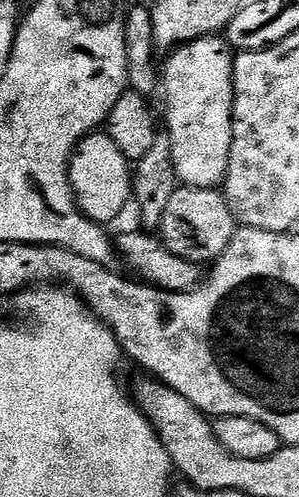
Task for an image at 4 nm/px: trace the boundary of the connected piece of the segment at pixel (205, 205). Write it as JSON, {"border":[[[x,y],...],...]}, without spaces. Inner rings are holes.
{"border":[[[179,185],[178,189],[172,192],[172,200],[162,217],[160,237],[168,252],[189,262],[210,264],[222,255],[224,248],[228,248],[235,229],[234,217],[221,189],[209,190]]]}

